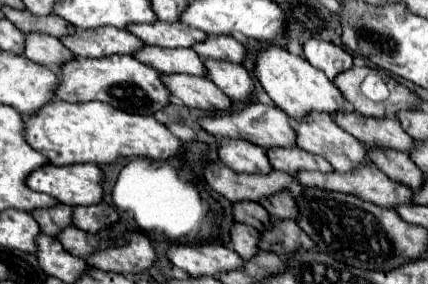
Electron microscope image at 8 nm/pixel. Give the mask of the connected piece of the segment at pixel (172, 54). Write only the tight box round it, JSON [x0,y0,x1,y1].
[134,46,208,76]

